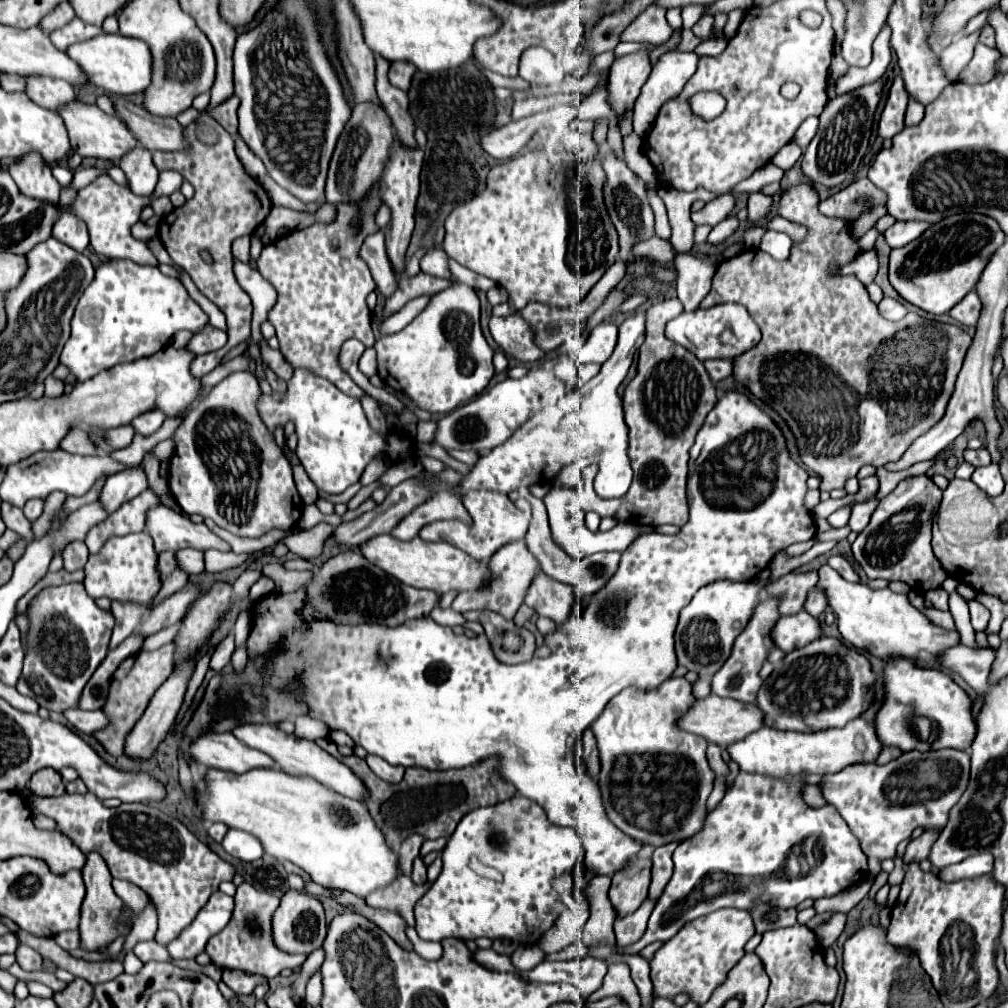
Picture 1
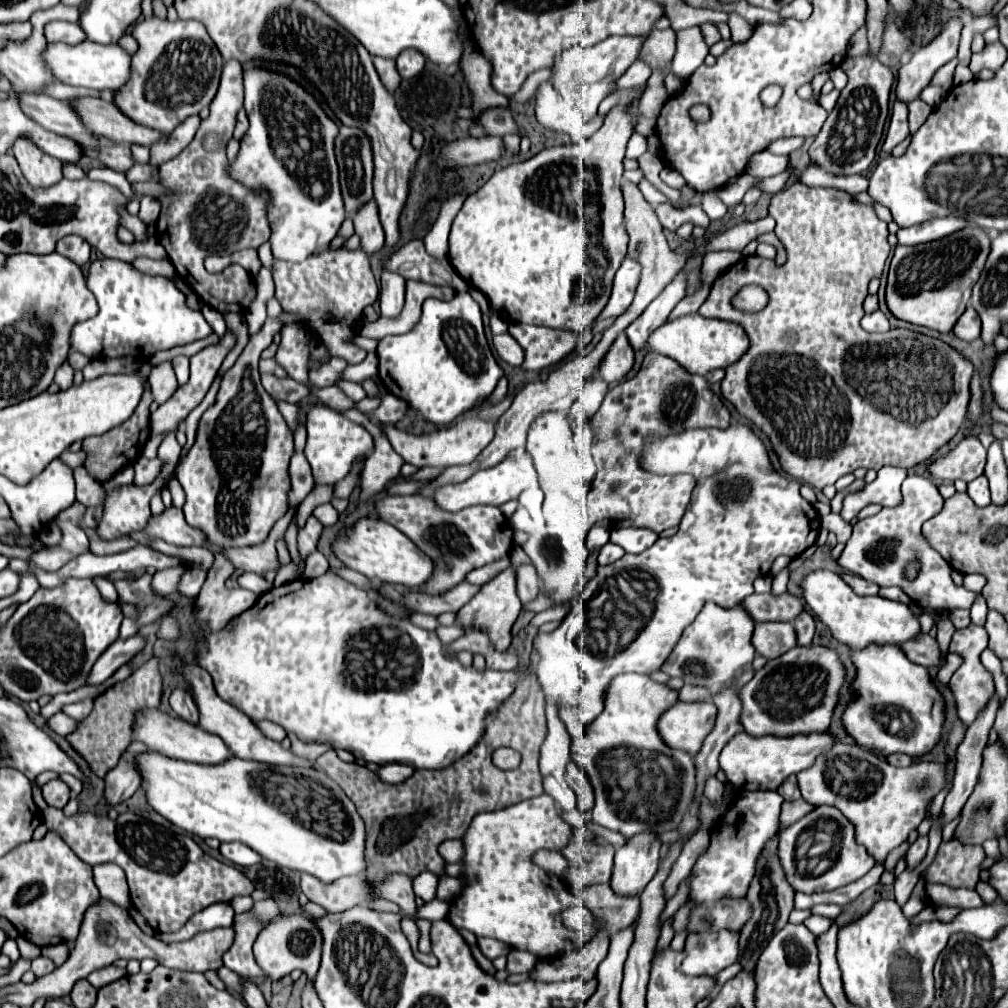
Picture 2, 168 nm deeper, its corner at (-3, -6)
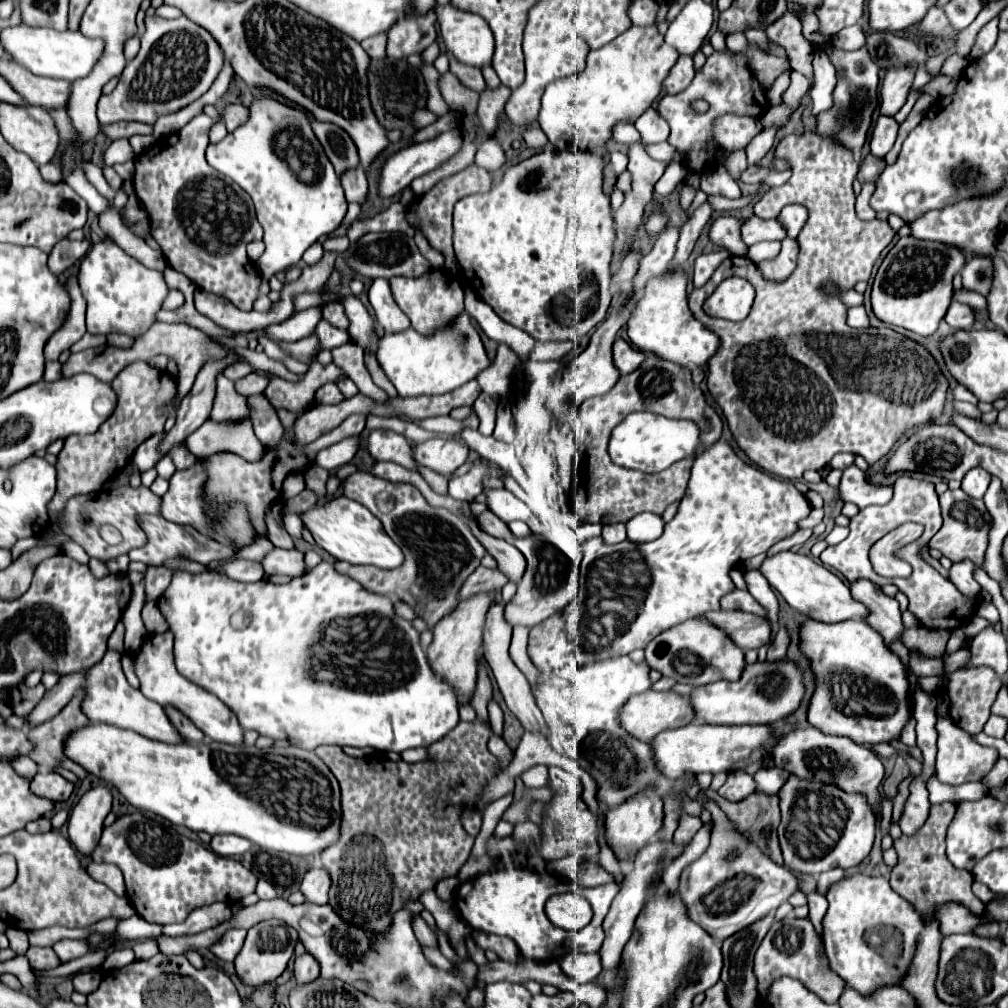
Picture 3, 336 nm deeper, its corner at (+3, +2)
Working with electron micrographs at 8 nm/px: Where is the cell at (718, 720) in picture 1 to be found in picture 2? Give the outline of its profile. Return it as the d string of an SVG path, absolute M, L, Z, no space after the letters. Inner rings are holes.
M676 702L658 718L658 734L662 742L674 750L696 754L714 726L716 706L704 702Z

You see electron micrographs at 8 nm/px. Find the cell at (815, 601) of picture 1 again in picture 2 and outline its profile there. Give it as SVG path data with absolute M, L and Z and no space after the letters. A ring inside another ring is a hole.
M802 612L794 620L794 630L796 630L796 644L798 646L808 646L814 636L814 618L808 612Z

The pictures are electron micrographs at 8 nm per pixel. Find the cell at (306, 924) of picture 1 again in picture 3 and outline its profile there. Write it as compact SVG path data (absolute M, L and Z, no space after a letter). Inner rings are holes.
M264 920L258 926L248 930L248 936L244 940L244 946L236 958L236 974L240 980L248 986L258 986L266 982L274 982L288 966L290 958L294 956L294 946L300 940L294 928L286 926L280 920Z

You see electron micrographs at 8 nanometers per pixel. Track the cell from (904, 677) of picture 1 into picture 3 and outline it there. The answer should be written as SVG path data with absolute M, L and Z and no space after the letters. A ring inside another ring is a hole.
M806 620L800 630L800 648L810 658L812 670L816 674L816 692L808 708L808 722L814 728L822 730L824 734L846 736L858 744L870 744L870 746L900 738L902 730L912 718L908 666L884 644L880 634L876 634L872 626L858 620L846 620L838 624Z

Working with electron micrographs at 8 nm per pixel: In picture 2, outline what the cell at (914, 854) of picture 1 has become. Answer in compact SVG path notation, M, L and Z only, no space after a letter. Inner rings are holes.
M994 696L994 702L986 706L986 714L982 714L982 718L978 718L978 722L974 722L974 726L968 728L966 738L958 746L954 784L944 802L944 816L942 816L944 824L948 824L962 810L962 806L966 804L968 796L972 794L978 782L978 772L982 766L982 750L988 738L988 730L994 724L996 712L998 712L998 696Z

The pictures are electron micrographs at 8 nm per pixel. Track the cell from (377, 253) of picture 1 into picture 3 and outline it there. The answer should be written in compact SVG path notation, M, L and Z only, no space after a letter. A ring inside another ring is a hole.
M360 166L354 168L354 170L344 172L342 188L346 192L348 202L356 202L360 206L366 204L366 200L368 200L368 182L366 182L366 172Z

